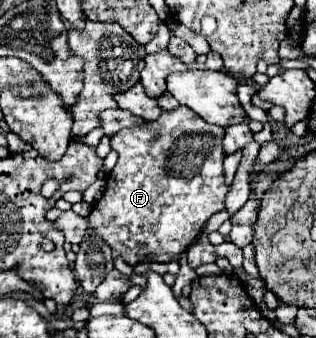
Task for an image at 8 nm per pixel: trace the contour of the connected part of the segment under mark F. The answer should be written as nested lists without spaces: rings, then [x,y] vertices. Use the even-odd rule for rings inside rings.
[[[186,106],[162,110],[160,118],[154,122],[144,122],[120,130],[110,140],[112,150],[118,152],[118,162],[106,180],[102,198],[96,202],[96,206],[86,218],[74,214],[72,210],[62,212],[52,222],[54,228],[62,230],[66,242],[80,244],[90,226],[96,230],[98,236],[106,240],[106,244],[110,244],[114,256],[122,256],[128,264],[144,262],[142,258],[146,254],[156,256],[158,262],[170,262],[178,258],[198,238],[210,216],[224,210],[224,198],[230,188],[224,182],[222,160],[226,154],[222,148],[222,136],[222,126],[202,120]]]

